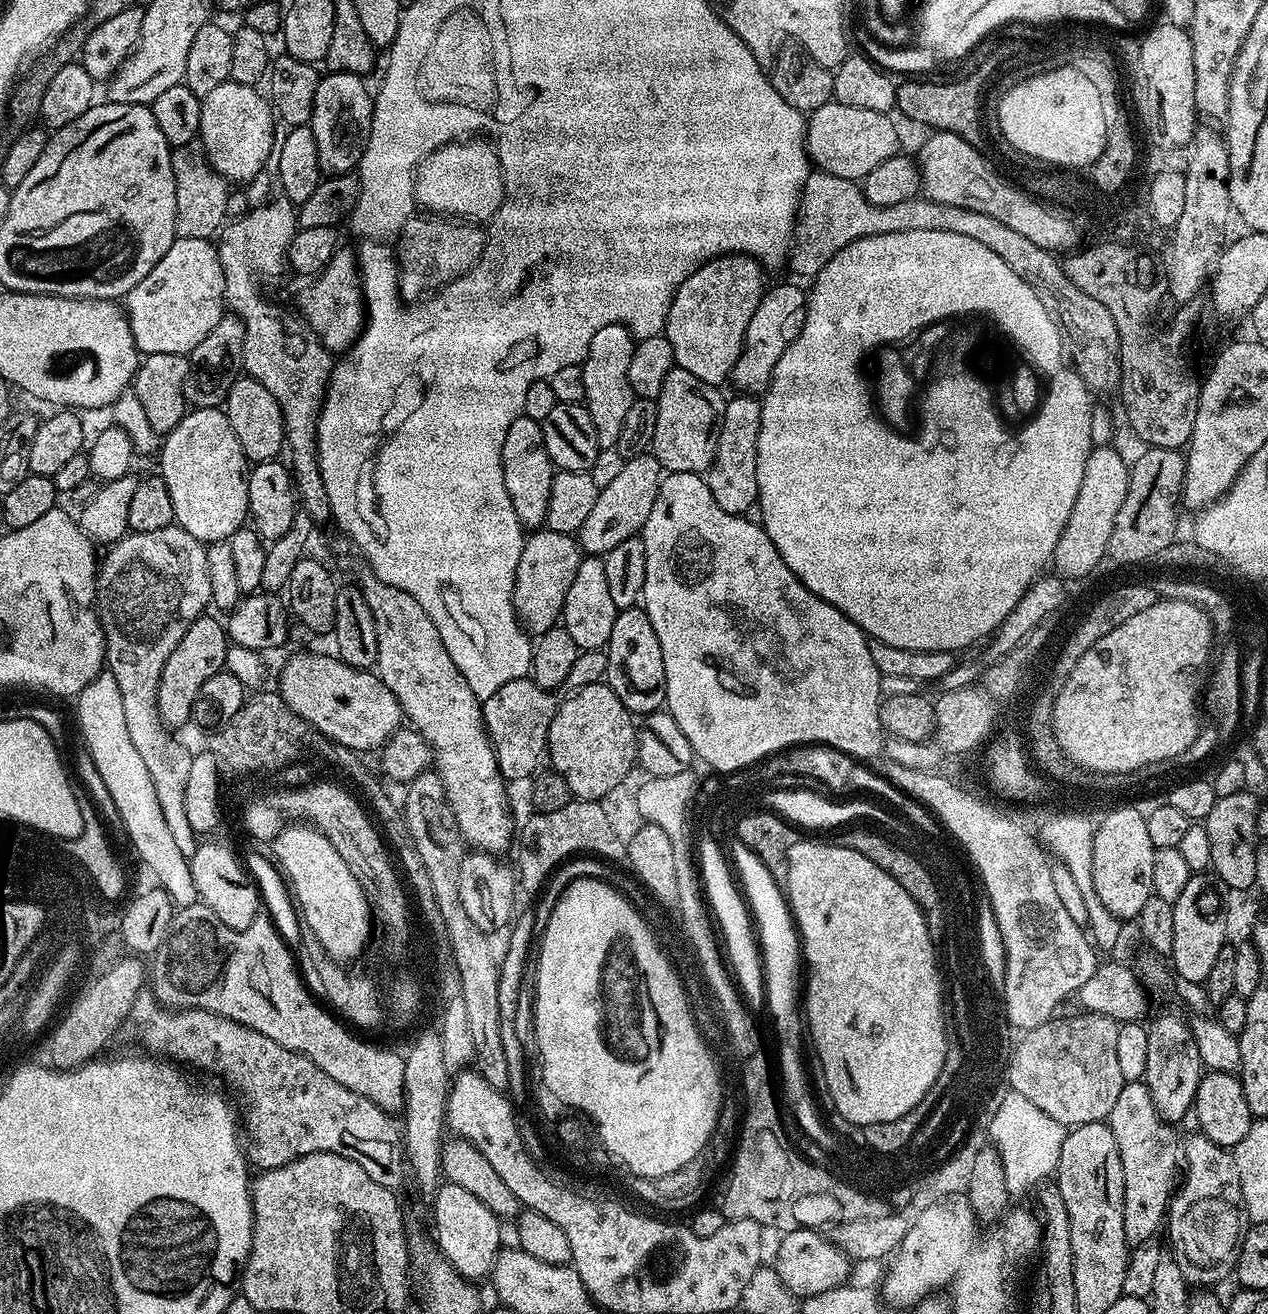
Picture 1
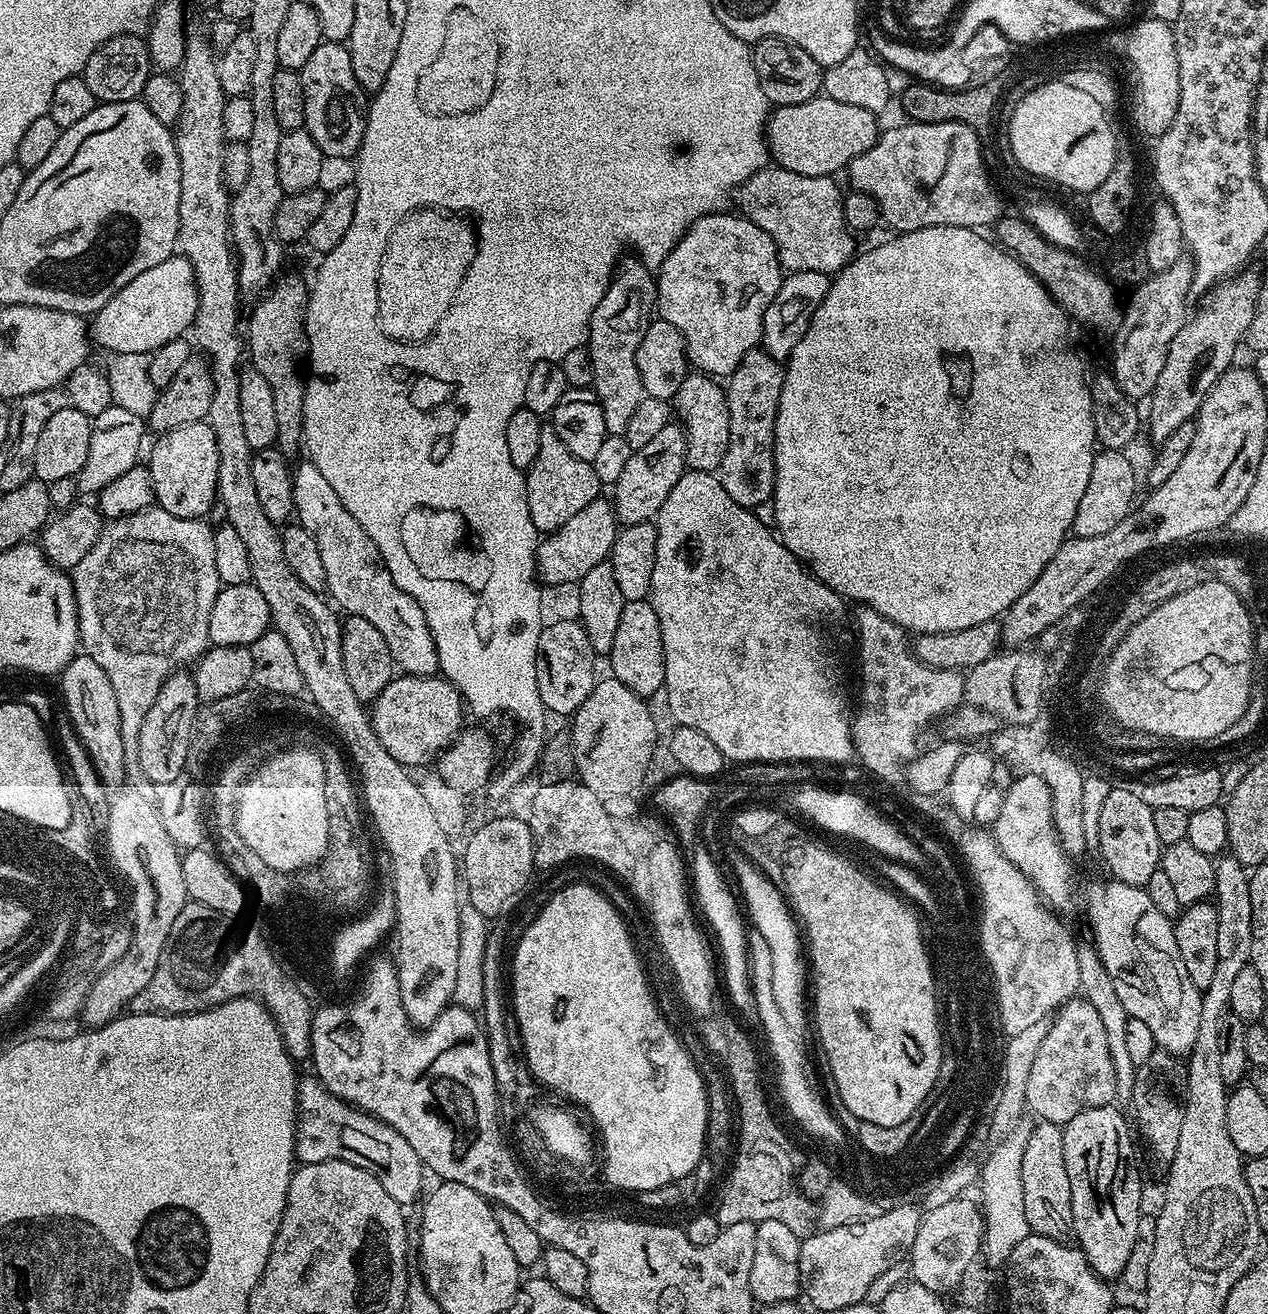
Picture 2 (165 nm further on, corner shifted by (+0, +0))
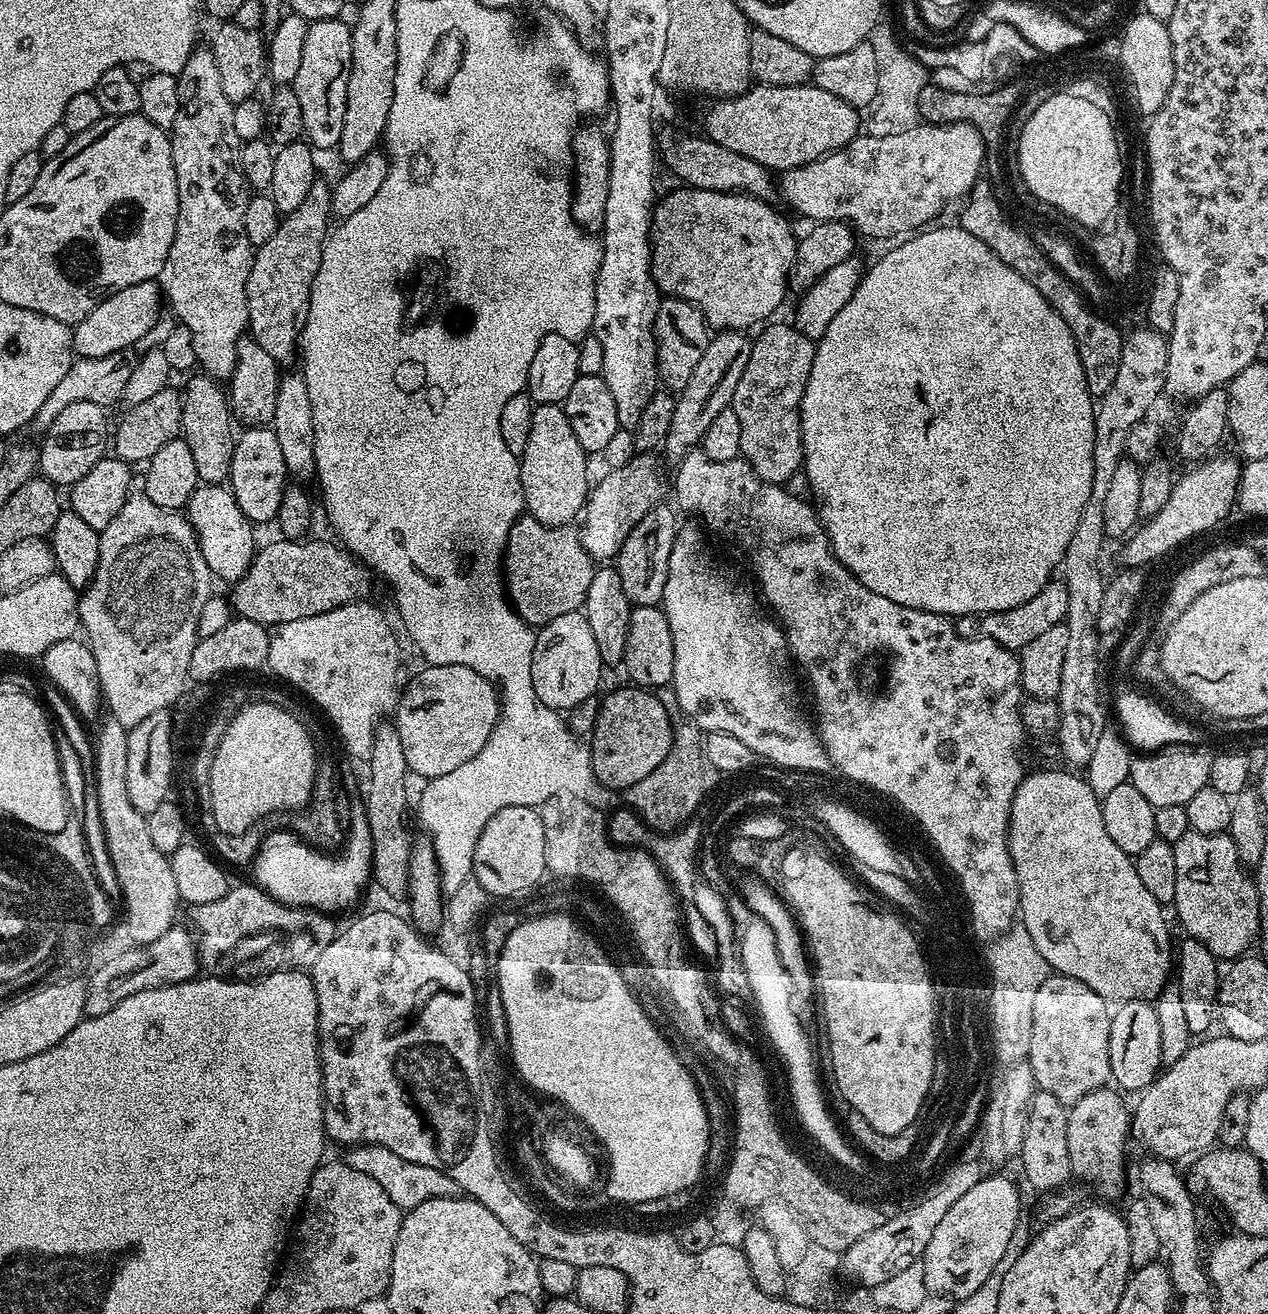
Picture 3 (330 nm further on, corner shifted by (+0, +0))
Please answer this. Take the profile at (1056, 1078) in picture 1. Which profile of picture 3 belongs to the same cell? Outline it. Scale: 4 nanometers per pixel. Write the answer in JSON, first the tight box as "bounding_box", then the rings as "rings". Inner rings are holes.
{"bounding_box":[1026,974,1112,1108],"rings":[[[1050,974],[1038,994],[1034,994],[1034,1022],[1030,1026],[1030,1050],[1026,1062],[1031,1066],[1037,1087],[1050,1092],[1054,1098],[1069,1108],[1080,1098],[1096,1089],[1109,1085],[1112,1077],[1110,1070],[1110,1022],[1112,1012],[1109,1001],[1103,1000],[1090,986],[1059,974]]]}

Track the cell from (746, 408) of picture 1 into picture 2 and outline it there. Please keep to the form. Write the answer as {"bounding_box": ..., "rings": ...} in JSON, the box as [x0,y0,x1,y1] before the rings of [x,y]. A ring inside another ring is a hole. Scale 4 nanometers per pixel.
{"bounding_box":[718,350,784,510],"rings":[[[753,350],[726,380],[730,442],[722,458],[718,475],[722,490],[738,502],[738,506],[755,510],[758,502],[772,499],[776,481],[774,462],[774,422],[778,414],[778,398],[782,394],[784,364],[763,350]]]}

